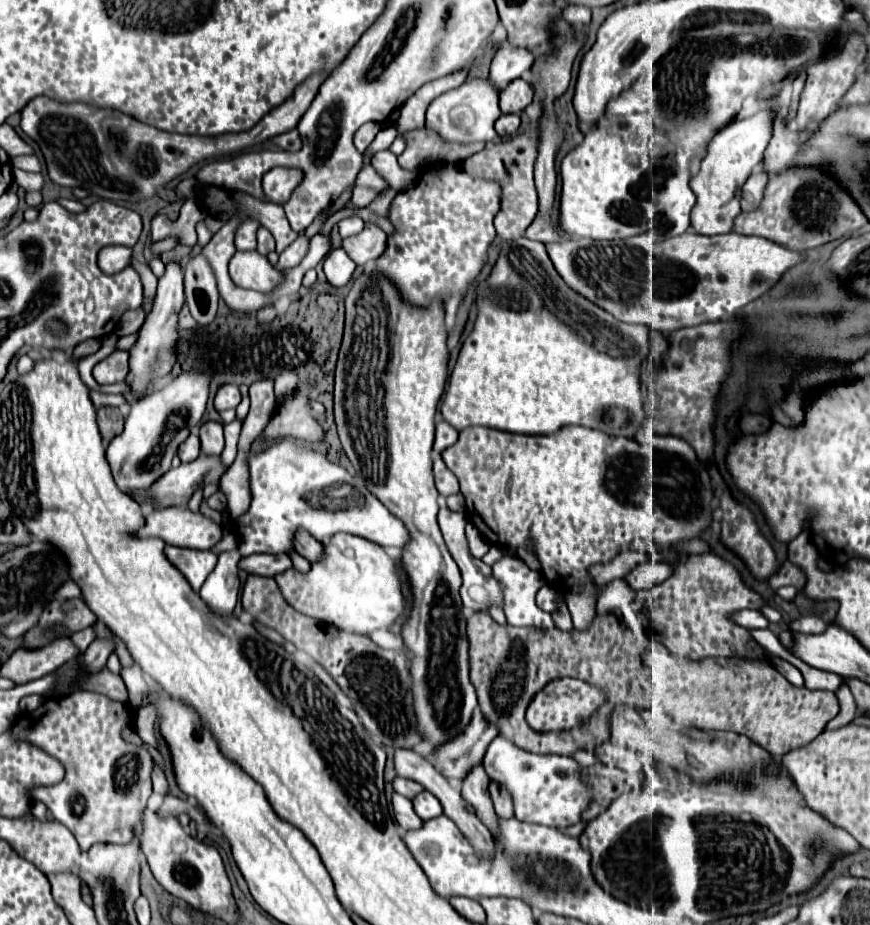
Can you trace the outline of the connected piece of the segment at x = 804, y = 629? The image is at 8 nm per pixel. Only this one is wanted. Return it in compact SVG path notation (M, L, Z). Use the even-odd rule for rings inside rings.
M814 615L800 616L797 621L791 623L791 629L798 633L820 634L826 630L827 624L819 617Z

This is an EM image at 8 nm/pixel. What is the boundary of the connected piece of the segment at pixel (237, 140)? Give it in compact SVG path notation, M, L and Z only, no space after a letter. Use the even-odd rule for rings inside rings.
M313 73L307 77L307 81L297 85L295 93L283 105L277 105L245 133L231 133L221 137L167 133L139 123L121 111L97 109L85 103L57 103L49 97L35 97L29 101L29 105L21 111L21 129L39 145L47 163L49 179L55 185L71 189L81 187L107 201L137 203L153 195L163 195L165 183L185 173L199 161L217 155L229 155L295 129L325 77L327 73Z

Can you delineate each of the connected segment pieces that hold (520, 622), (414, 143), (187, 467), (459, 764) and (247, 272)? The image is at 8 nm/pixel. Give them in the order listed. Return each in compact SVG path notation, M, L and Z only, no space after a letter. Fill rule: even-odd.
M509 553L505 557L501 557L493 565L493 573L495 573L495 577L499 577L499 585L503 585L503 611L505 611L505 617L507 617L507 623L509 625L517 625L517 627L537 627L537 629L555 627L551 615L545 613L545 611L541 611L535 605L535 593L545 585L541 573L531 571L519 557L509 555Z
M427 127L405 131L403 135L407 139L407 147L399 155L399 163L403 163L405 169L423 169L425 165L435 163L437 159L461 163L463 159L471 157L473 153L485 147L483 143L447 145L447 141L443 141L437 133L431 133L431 129Z
M197 457L191 463L181 463L177 469L169 469L153 487L151 495L157 501L157 509L163 507L187 507L191 495L205 485L205 477L209 477L209 485L219 487L221 475L227 467L221 463L221 457Z
M475 709L471 723L465 727L465 733L439 745L427 759L447 777L463 781L471 771L471 765L481 765L487 745L497 735L497 727L491 725L479 709Z
M237 251L229 261L229 275L237 287L259 293L271 293L283 281L283 271L277 271L257 251Z

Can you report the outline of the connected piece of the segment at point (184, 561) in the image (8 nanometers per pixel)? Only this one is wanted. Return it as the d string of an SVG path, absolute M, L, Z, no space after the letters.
M165 547L167 559L185 575L195 591L201 589L207 575L213 571L217 563L217 555L213 551L197 551L197 549L183 549L183 547Z

